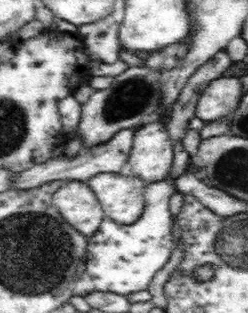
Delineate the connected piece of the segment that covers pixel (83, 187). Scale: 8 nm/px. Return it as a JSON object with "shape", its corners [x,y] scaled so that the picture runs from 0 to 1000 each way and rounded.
{"shape":[[[258,578],[218,613],[214,655],[254,703],[347,757],[387,748],[423,700],[387,620],[339,581]]]}

